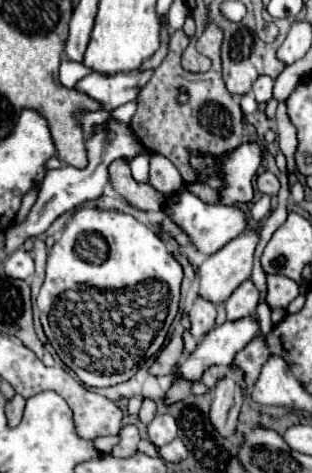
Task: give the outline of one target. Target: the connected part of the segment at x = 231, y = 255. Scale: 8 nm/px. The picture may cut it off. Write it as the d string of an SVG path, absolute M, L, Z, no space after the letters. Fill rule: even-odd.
M246 229L236 239L232 239L228 245L224 245L218 253L210 255L198 269L200 295L210 299L212 303L222 303L244 279L250 279L250 273L254 267L254 249L258 241L260 241L260 229Z

